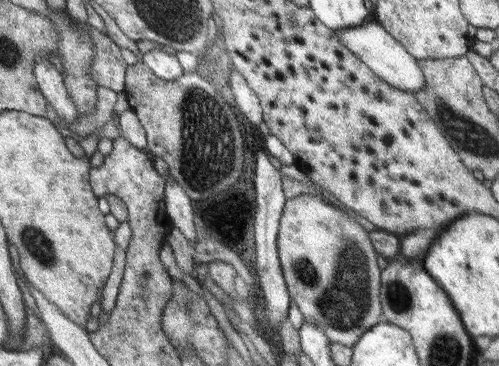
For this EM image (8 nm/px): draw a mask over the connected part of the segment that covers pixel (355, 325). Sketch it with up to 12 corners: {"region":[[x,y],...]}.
{"region":[[313,195],[276,244],[303,321],[352,348],[379,323],[367,231]]}

